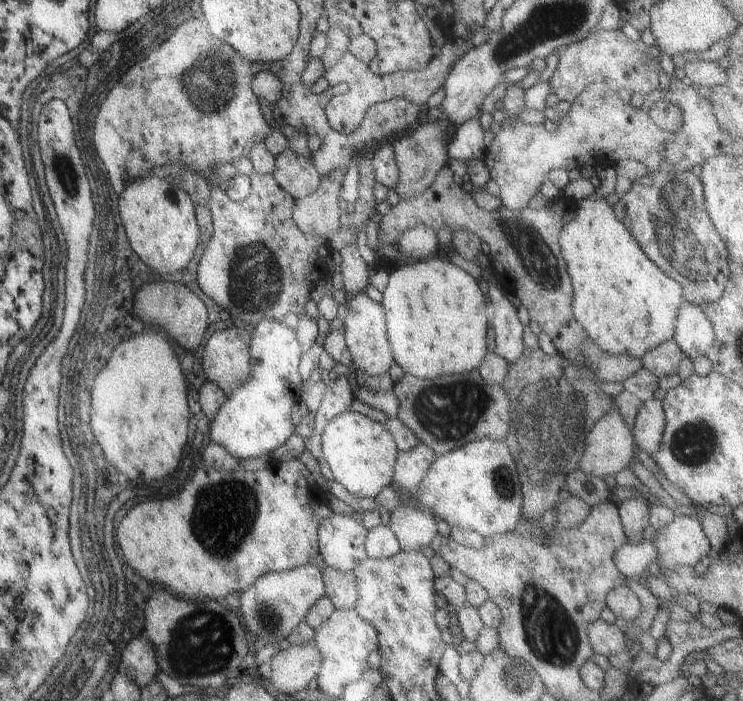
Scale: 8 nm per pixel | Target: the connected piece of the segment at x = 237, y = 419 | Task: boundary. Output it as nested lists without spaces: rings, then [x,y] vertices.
[[[263,318],[248,330],[248,344],[246,352],[250,367],[248,376],[237,387],[229,392],[229,395],[218,407],[215,417],[209,423],[209,440],[225,448],[229,455],[237,459],[259,457],[269,455],[272,451],[285,443],[285,440],[294,432],[294,426],[290,420],[291,408],[300,401],[302,394],[301,378],[297,367],[302,351],[296,340],[296,333],[287,328],[283,321]]]

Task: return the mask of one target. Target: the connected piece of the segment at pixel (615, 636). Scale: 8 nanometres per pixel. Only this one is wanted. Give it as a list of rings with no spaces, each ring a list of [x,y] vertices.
[[[595,620],[586,631],[588,642],[593,653],[601,654],[605,657],[612,655],[623,655],[627,649],[625,633],[619,630],[618,626]]]

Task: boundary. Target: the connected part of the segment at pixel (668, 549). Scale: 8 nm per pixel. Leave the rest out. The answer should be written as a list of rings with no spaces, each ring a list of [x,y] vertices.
[[[675,516],[665,527],[655,531],[655,538],[649,540],[657,550],[658,556],[655,562],[659,564],[661,576],[678,565],[693,567],[700,559],[708,555],[710,543],[703,533],[702,527],[695,516]]]

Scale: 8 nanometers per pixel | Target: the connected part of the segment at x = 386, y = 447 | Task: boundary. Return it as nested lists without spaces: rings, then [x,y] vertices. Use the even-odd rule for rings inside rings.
[[[346,409],[338,413],[321,432],[321,460],[327,463],[333,480],[355,498],[374,498],[385,486],[390,486],[398,451],[391,434],[375,420]]]

